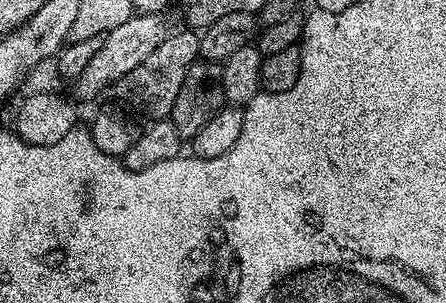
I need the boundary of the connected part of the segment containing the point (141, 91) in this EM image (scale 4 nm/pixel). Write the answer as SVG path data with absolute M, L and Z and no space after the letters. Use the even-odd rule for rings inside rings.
M193 30L178 31L167 34L156 50L132 73L124 73L114 84L113 94L118 94L118 99L126 107L131 107L138 115L147 115L147 120L157 121L165 119L170 114L172 105L176 105L176 93L180 93L180 85L184 85L184 77L193 63L199 62L198 40L199 36Z

